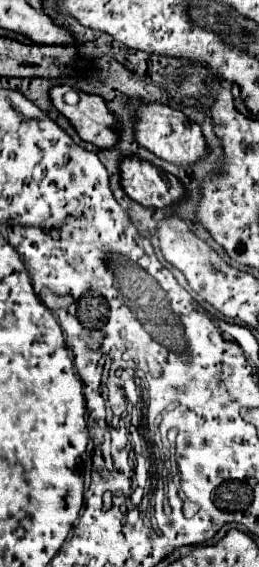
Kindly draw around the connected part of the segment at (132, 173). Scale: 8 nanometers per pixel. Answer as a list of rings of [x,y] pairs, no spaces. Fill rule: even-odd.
[[[127,155],[119,165],[121,187],[133,201],[145,207],[171,207],[183,197],[183,185],[179,179],[157,169],[149,161]]]

